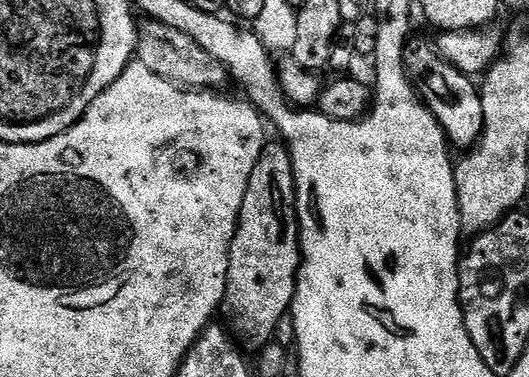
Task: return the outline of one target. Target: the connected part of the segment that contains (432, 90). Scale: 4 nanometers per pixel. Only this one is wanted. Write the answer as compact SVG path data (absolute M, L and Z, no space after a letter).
M409 41L404 51L404 65L409 75L418 83L418 94L424 105L440 119L440 126L447 134L449 143L453 147L471 147L484 129L477 83L469 75L454 68L454 64L447 62L433 43L431 46L428 42Z

